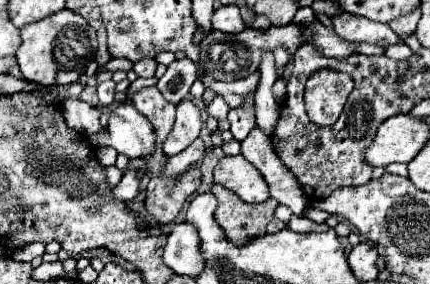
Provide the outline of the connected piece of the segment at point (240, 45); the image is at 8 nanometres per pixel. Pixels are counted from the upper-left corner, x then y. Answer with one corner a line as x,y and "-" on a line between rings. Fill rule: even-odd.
298,24
288,26
270,26
268,30
254,30
246,28
244,32
236,34
224,34
224,32
212,32
212,36
206,36
200,42
200,62
204,70
214,78
222,82
232,82
236,78
248,78
254,74
262,62
264,52
274,52
276,48
288,50
288,54
294,54
296,48
304,42
308,42
312,36
310,28
300,28

